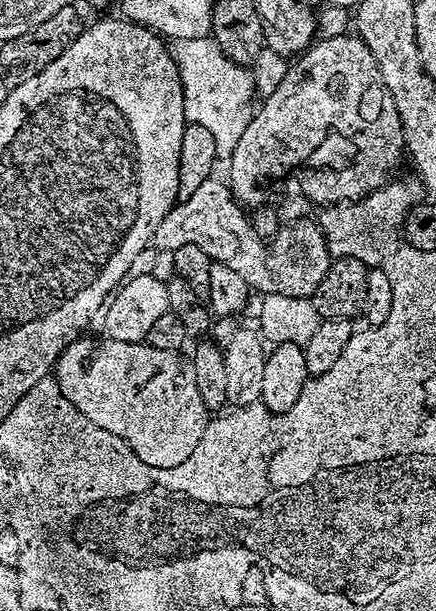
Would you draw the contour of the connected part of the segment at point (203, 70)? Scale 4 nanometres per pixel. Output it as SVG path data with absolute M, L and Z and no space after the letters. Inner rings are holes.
M212 37L182 38L171 46L183 84L185 117L189 122L203 124L215 136L218 159L228 160L235 152L235 144L243 137L247 124L253 119L253 70L235 64L219 49Z

